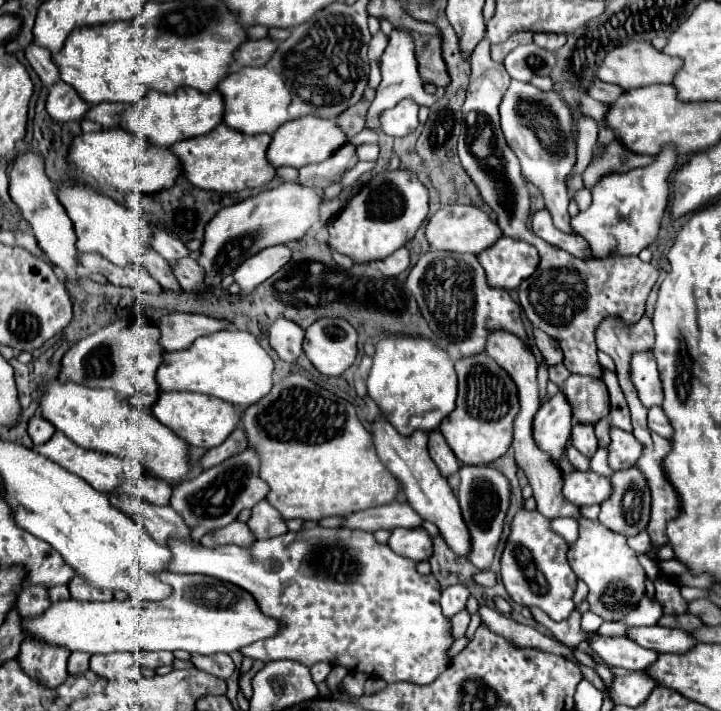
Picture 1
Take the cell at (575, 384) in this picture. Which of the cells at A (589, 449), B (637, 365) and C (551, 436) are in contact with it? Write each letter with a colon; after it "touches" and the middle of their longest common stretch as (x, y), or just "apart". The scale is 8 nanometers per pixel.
A: touches (584, 423)
B: apart
C: touches (569, 405)

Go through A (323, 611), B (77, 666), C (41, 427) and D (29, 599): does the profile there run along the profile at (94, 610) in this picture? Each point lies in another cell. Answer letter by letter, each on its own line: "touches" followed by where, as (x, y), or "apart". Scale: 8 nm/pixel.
A: touches (243, 590)
B: touches (81, 651)
C: apart
D: touches (39, 615)

